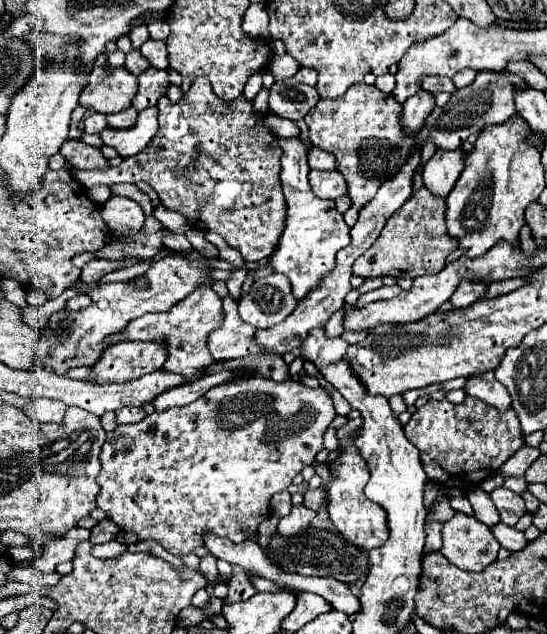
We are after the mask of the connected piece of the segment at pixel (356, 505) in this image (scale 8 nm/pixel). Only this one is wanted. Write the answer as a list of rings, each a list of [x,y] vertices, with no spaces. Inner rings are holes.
[[[358,417],[358,419],[348,421],[338,431],[338,439],[340,439],[340,445],[344,445],[344,453],[332,463],[332,469],[336,471],[336,479],[328,485],[328,513],[330,513],[330,521],[336,525],[344,541],[356,543],[360,551],[370,551],[370,549],[380,547],[380,543],[388,539],[388,521],[386,521],[386,511],[378,503],[368,501],[364,495],[364,487],[368,483],[368,465],[358,455],[354,441],[350,441],[350,435],[362,425],[363,420]]]

